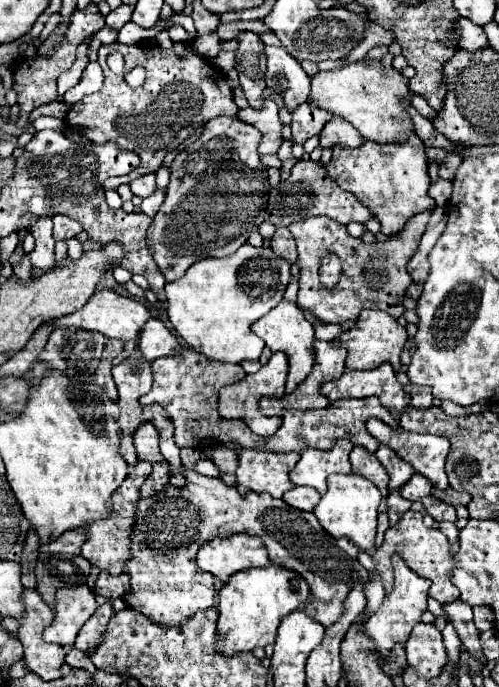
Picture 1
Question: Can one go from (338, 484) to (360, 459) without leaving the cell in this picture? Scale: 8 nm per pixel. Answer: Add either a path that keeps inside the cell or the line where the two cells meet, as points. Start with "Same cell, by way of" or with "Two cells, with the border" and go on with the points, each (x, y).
Two cells, with the border (352, 472), (371, 481), (381, 492), (382, 499), (378, 508), (378, 514)

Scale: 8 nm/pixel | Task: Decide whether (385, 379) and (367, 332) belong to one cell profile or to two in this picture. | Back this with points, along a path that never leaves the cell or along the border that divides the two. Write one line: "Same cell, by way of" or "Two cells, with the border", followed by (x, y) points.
Two cells, with the border (346, 370), (371, 370), (375, 367), (379, 367), (379, 365), (382, 365), (384, 362), (387, 362), (393, 366), (393, 369), (396, 372)

